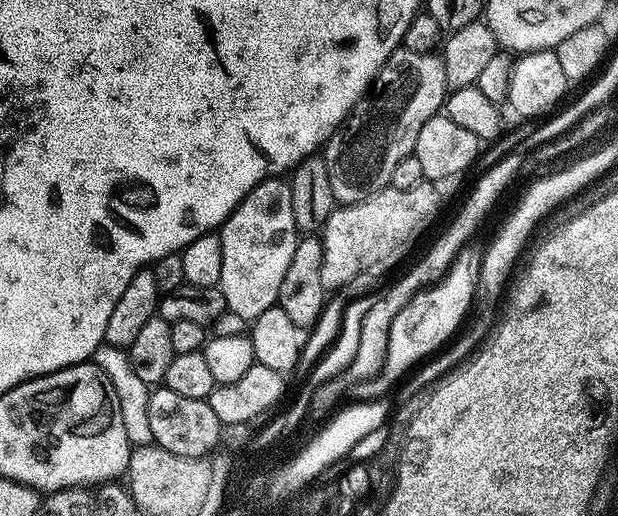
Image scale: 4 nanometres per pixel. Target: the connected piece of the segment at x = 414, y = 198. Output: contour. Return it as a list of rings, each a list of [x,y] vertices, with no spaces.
[[[432,182],[410,186],[410,190],[389,186],[356,204],[333,208],[322,229],[322,286],[325,293],[336,292],[358,274],[366,271],[384,274],[387,268],[394,267],[435,222],[440,212],[440,192],[436,188],[439,187]]]

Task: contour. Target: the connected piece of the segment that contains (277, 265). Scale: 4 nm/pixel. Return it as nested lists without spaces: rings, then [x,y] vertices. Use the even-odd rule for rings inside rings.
[[[268,177],[263,182],[259,183],[258,186],[256,186],[254,190],[243,199],[243,202],[235,208],[227,222],[221,225],[218,235],[222,242],[222,278],[220,279],[218,287],[222,290],[223,297],[226,298],[226,310],[237,314],[237,316],[246,322],[254,321],[259,314],[265,313],[266,310],[275,307],[275,304],[279,301],[283,275],[286,274],[286,269],[290,266],[290,261],[294,256],[294,250],[296,249],[300,237],[299,229],[294,222],[293,192],[291,183],[285,177]]]

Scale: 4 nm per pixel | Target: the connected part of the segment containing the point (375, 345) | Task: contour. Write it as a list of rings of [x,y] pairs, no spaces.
[[[512,151],[507,156],[502,157],[492,168],[480,176],[481,180],[472,188],[472,193],[464,200],[464,205],[456,212],[456,217],[444,228],[444,233],[389,286],[381,291],[381,297],[374,306],[363,315],[361,334],[359,335],[358,350],[355,351],[354,360],[350,362],[344,370],[336,375],[332,380],[325,382],[325,385],[336,386],[336,396],[346,394],[350,386],[354,386],[362,380],[368,380],[371,376],[379,375],[384,359],[386,358],[386,346],[390,338],[390,326],[394,318],[398,316],[398,310],[414,298],[414,294],[421,292],[423,288],[428,288],[431,284],[436,284],[450,270],[454,258],[464,245],[473,239],[472,236],[480,228],[480,223],[484,220],[484,215],[496,204],[496,199],[508,188],[508,183],[520,172],[520,167],[524,164],[523,151]]]

